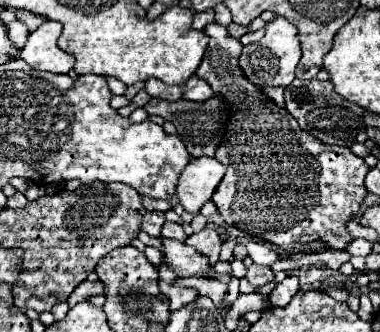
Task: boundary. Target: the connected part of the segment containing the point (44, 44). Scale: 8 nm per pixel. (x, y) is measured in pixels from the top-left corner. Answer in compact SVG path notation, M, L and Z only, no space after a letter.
M45 21L29 35L27 45L21 49L19 57L39 71L69 73L75 65L75 59L73 55L57 47L59 35L61 35L61 23Z

